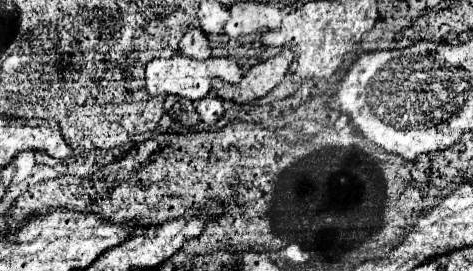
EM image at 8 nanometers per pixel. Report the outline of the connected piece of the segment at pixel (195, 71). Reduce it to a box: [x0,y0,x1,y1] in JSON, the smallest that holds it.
[145,54,243,100]

